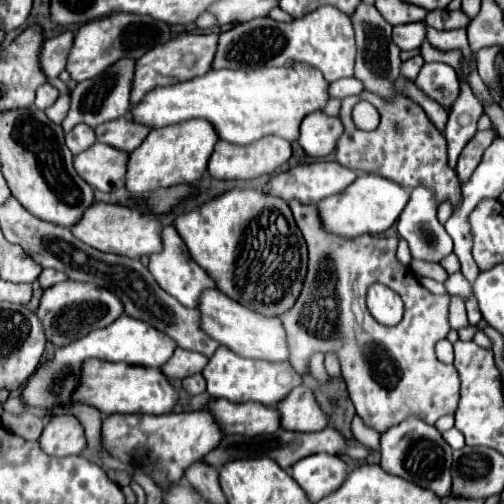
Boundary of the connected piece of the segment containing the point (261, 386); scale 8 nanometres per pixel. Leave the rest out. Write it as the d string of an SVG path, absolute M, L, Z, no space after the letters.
M219 346L209 364L203 368L207 380L207 392L213 398L227 398L229 402L261 402L265 406L277 406L295 386L303 384L303 378L293 370L289 362L265 362L237 356L227 346Z

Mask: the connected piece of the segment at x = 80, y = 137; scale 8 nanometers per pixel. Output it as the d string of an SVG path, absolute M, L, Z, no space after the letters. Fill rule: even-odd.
M77 124L71 132L67 132L65 138L67 138L67 148L73 154L79 154L79 152L87 150L95 142L95 132L87 124Z

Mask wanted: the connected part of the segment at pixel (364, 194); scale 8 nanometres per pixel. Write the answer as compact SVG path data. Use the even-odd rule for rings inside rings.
M363 174L351 186L347 186L347 190L343 190L341 194L321 200L317 208L321 214L323 226L329 232L345 236L345 238L355 238L361 234L381 234L389 230L397 222L409 198L411 198L411 192L407 188L377 174Z

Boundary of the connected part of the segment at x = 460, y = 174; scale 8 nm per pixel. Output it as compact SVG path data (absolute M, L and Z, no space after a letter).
M487 130L487 132L477 132L469 144L463 148L461 156L459 156L459 162L457 162L457 178L459 182L467 182L467 178L473 174L473 170L477 168L477 164L481 162L481 156L483 152L487 150L487 146L493 142L495 138L495 132L493 130Z

